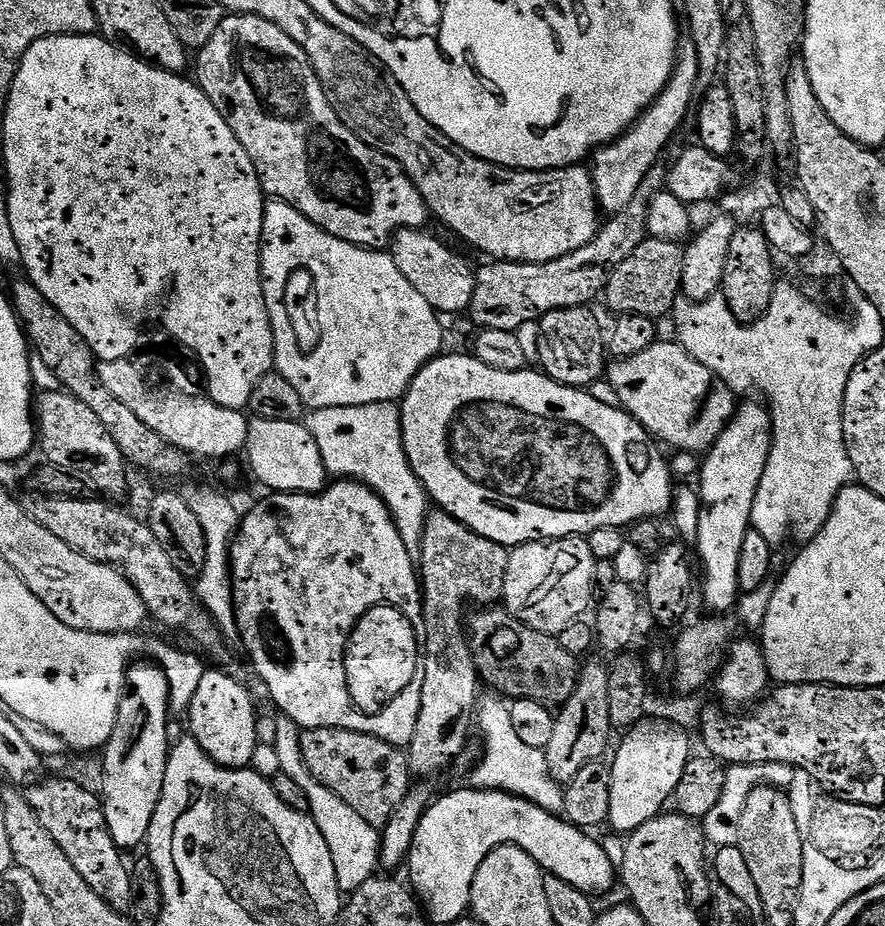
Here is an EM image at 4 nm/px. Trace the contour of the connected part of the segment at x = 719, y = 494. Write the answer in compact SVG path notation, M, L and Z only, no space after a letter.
M741 403L737 407L726 430L717 438L716 445L708 449L703 457L704 465L700 468L700 517L694 546L700 550L700 564L704 567L704 600L716 612L728 612L731 608L733 611L737 607L738 597L741 595L738 560L742 558L742 538L746 538L752 527L758 482L762 482L762 474L766 470L766 462L772 449L772 413L763 403L760 404Z

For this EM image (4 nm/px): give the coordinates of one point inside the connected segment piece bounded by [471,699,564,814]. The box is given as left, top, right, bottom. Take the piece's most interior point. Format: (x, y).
(508, 765)

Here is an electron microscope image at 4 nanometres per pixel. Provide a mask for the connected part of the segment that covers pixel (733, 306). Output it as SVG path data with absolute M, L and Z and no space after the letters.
M737 227L734 238L730 238L730 250L726 254L722 300L726 305L727 311L739 324L753 324L755 320L763 320L764 315L768 312L772 296L778 290L778 284L776 284L776 264L772 261L772 258L774 259L774 251L759 227Z

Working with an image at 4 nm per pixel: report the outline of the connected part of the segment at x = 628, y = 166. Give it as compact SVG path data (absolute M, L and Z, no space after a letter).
M691 42L685 43L679 49L678 63L673 68L672 76L660 97L636 119L635 124L624 135L596 149L590 160L590 171L596 187L596 203L605 213L617 214L626 210L634 194L638 194L638 186L642 186L642 178L650 174L655 164L661 163L663 156L660 155L667 150L668 143L675 138L676 131L683 126L688 111L691 108L693 111L699 73L696 48Z

